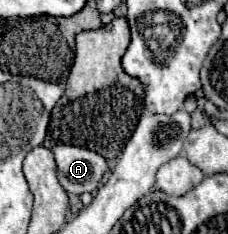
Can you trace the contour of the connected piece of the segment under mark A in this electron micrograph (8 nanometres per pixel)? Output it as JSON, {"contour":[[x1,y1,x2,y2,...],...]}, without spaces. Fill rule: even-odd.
{"contour":[[56,145,52,149,58,165,58,181,68,193,82,195,84,191,96,191,108,163,96,151,76,145]]}

